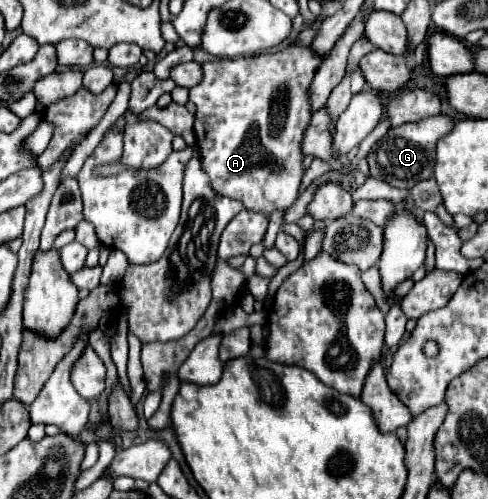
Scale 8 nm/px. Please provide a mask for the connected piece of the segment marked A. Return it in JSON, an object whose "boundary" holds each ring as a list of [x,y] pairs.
{"boundary":[[[284,47],[272,53],[254,53],[236,59],[202,63],[202,81],[190,89],[190,101],[196,105],[196,145],[202,155],[204,171],[218,195],[238,199],[248,211],[270,215],[276,209],[288,209],[298,199],[302,169],[302,133],[310,123],[308,87],[322,59],[310,47]]]}

